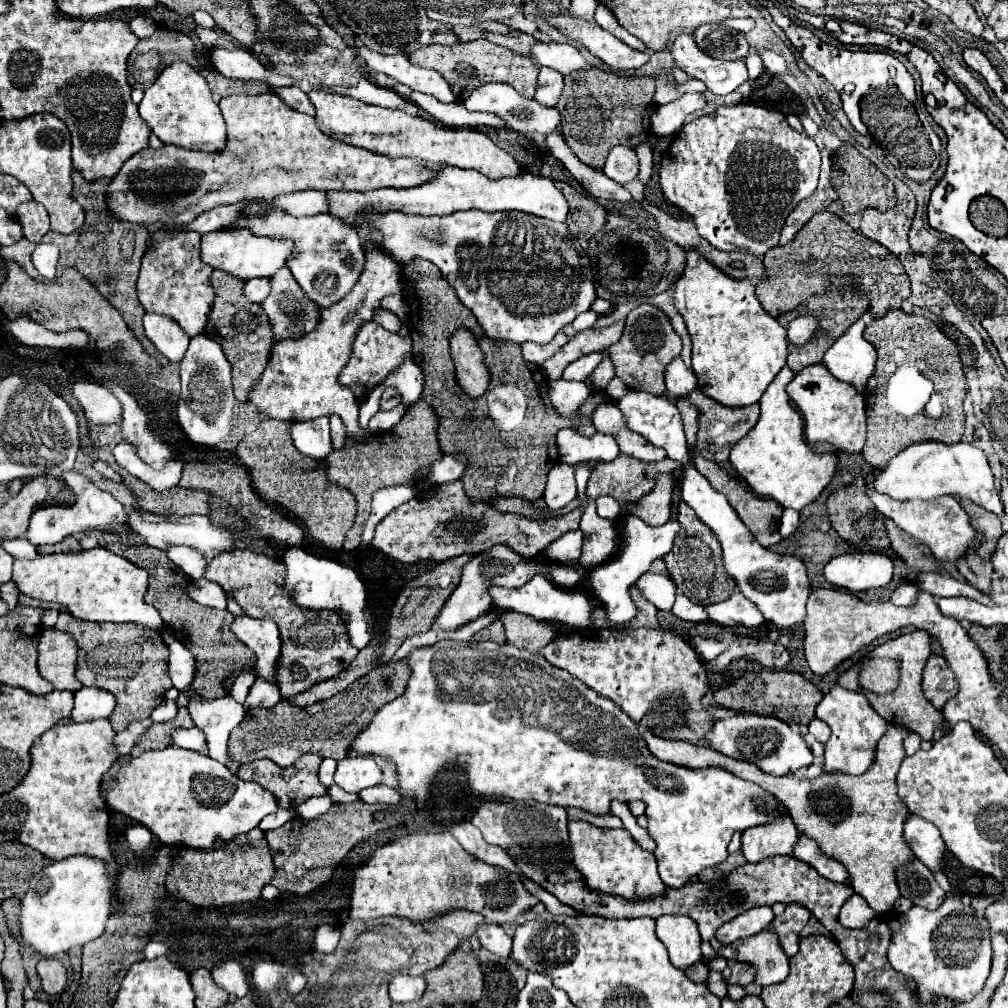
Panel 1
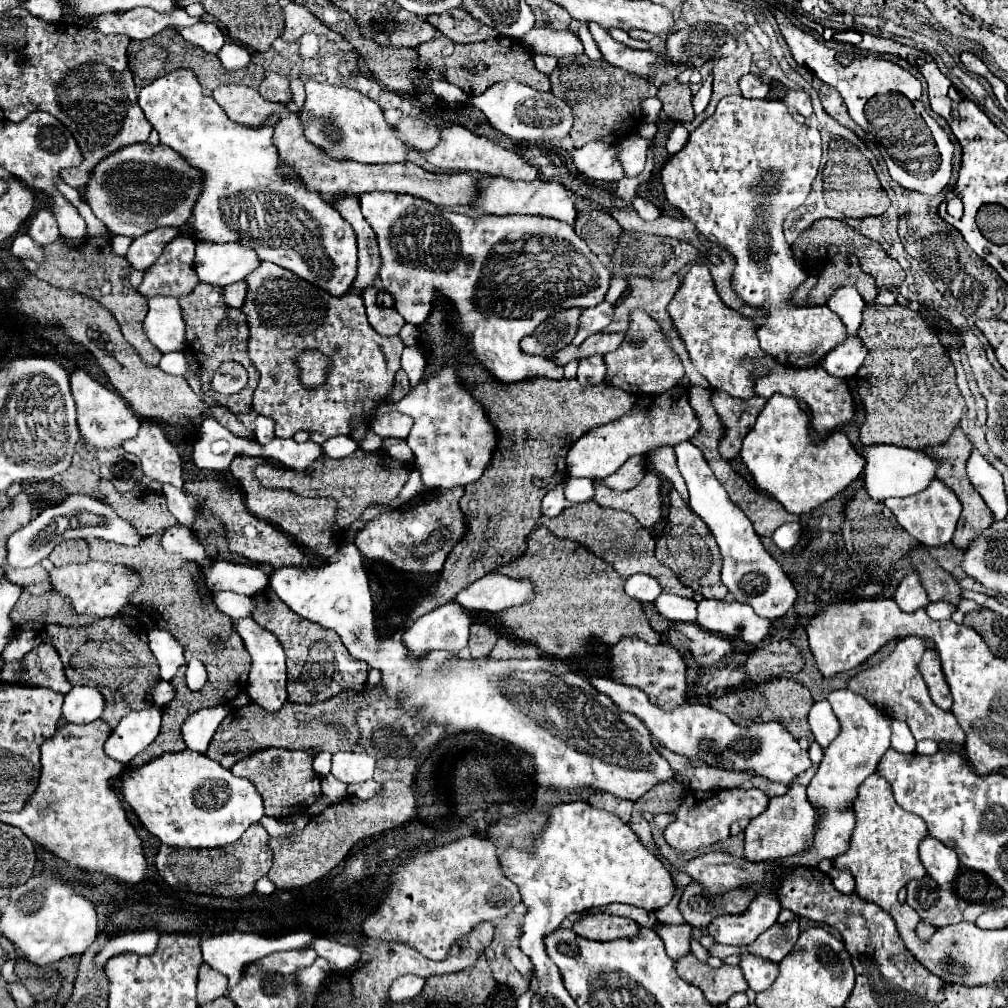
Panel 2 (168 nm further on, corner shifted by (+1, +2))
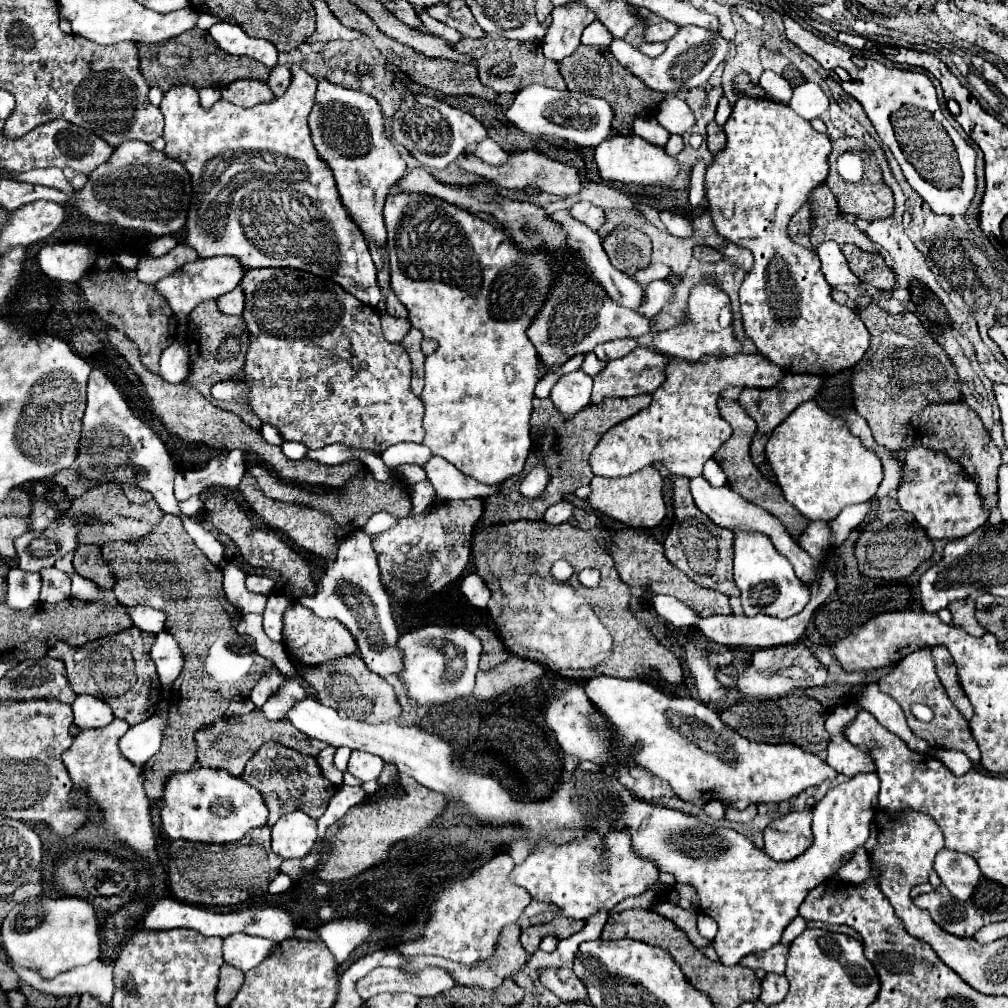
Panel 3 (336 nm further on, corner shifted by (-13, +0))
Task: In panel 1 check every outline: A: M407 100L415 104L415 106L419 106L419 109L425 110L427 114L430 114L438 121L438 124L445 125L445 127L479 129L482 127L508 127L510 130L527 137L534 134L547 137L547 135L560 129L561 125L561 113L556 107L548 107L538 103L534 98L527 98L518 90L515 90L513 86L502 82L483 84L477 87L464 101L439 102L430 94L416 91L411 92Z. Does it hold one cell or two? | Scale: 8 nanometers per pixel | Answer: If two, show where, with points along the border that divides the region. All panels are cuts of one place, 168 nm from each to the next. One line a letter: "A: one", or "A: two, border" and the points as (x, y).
A: two, border (464, 101), (463, 104), (470, 111), (494, 113), (504, 121), (506, 126)

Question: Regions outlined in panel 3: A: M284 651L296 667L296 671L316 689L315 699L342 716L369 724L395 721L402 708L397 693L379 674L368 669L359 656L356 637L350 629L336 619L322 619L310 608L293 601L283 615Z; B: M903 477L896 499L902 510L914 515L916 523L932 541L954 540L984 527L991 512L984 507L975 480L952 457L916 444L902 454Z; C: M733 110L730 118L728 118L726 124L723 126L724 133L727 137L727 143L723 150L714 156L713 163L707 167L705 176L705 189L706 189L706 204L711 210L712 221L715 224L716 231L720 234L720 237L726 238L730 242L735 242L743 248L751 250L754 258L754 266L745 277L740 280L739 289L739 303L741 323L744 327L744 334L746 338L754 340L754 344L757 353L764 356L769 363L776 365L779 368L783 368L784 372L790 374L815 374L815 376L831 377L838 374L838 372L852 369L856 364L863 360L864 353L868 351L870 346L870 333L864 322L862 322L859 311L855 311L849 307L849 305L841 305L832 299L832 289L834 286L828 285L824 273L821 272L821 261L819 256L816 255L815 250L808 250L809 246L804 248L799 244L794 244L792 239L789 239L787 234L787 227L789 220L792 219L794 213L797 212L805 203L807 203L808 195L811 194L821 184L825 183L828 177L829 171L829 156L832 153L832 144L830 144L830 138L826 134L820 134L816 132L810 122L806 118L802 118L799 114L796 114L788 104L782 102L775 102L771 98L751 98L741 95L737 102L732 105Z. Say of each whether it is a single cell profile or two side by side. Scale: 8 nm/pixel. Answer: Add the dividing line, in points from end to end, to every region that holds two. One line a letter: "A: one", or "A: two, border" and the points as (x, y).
A: two, border (358, 655), (343, 655), (334, 661), (324, 662), (318, 666), (295, 665)
B: one
C: one

